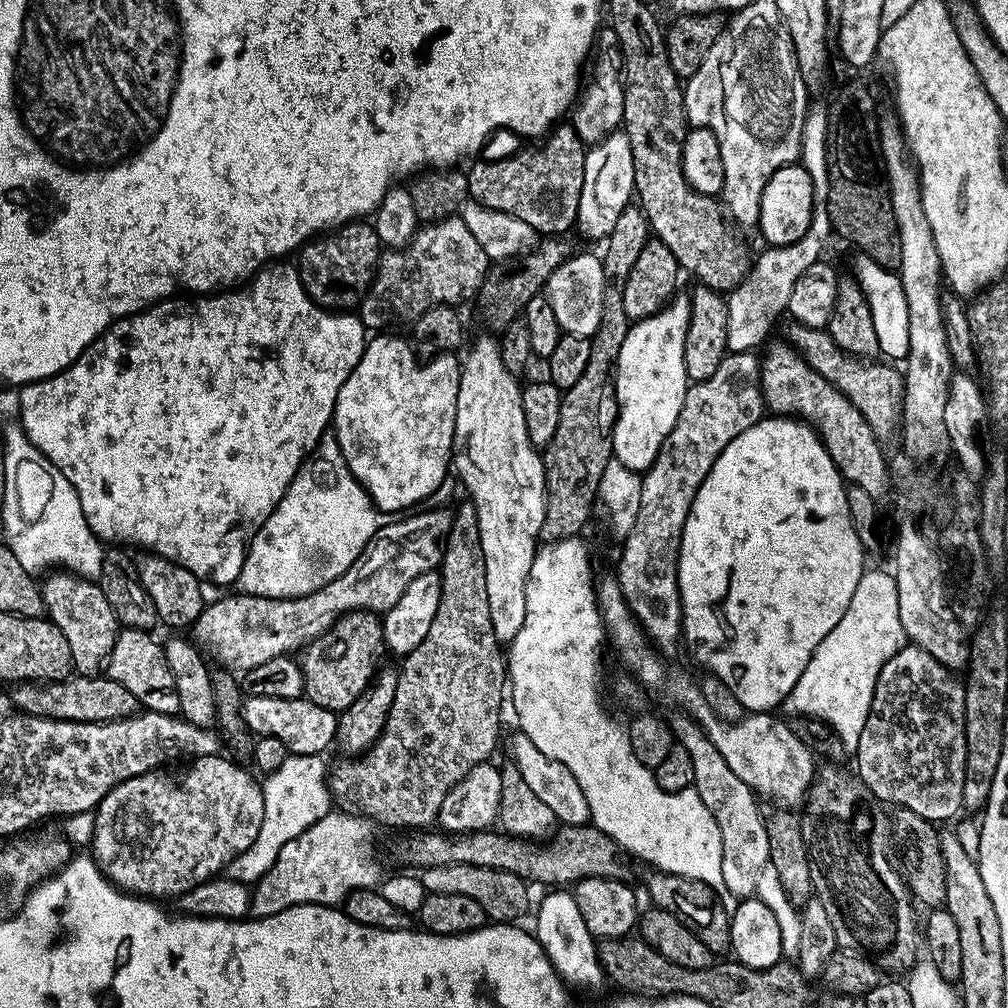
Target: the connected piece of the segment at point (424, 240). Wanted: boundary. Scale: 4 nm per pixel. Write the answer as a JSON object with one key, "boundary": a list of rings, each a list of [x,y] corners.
{"boundary":[[[459,215],[448,216],[444,220],[437,220],[434,224],[424,224],[417,227],[416,235],[405,248],[384,250],[380,253],[380,261],[376,264],[376,271],[372,274],[372,285],[358,305],[360,321],[365,329],[384,330],[387,324],[396,324],[399,320],[414,322],[433,304],[450,304],[460,306],[463,300],[477,295],[484,279],[488,276],[490,261],[486,250],[478,246],[474,234],[466,227],[466,222]]]}

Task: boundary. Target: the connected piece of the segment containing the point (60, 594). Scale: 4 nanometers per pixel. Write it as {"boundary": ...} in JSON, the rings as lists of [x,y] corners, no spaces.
{"boundary":[[[60,570],[48,581],[43,581],[44,611],[58,630],[62,630],[62,638],[70,646],[72,667],[81,676],[95,676],[108,663],[108,655],[114,650],[116,633],[122,625],[116,621],[114,610],[110,610],[110,602],[106,602],[98,583],[85,580],[83,576],[69,574]]]}

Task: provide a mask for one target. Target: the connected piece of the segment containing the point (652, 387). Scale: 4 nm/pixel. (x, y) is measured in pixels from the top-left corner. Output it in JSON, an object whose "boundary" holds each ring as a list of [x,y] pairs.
{"boundary":[[[687,295],[675,297],[660,312],[650,318],[635,321],[626,334],[626,342],[622,342],[622,354],[618,354],[616,363],[616,425],[612,428],[612,454],[615,460],[630,470],[643,474],[654,462],[662,442],[674,430],[674,422],[678,422],[678,414],[682,410],[682,402],[686,398],[690,381],[686,374],[684,347],[686,346],[686,330],[690,322],[690,300]]]}

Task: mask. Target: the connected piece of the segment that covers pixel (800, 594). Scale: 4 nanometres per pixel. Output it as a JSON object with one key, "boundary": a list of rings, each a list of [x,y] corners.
{"boundary":[[[773,415],[762,418],[754,426],[747,428],[738,438],[718,454],[710,474],[702,482],[694,502],[690,506],[690,514],[686,518],[686,526],[680,539],[680,561],[676,563],[676,573],[680,583],[680,597],[684,607],[684,640],[686,648],[692,651],[692,656],[700,664],[705,664],[711,675],[717,676],[742,702],[749,713],[772,712],[783,705],[788,699],[790,690],[798,682],[802,670],[810,662],[814,650],[838,626],[838,618],[846,614],[846,606],[850,606],[850,598],[854,598],[854,589],[866,570],[866,553],[860,545],[858,534],[854,534],[854,526],[850,522],[850,506],[848,505],[848,490],[846,481],[834,466],[830,454],[824,448],[816,431],[799,418]]]}

